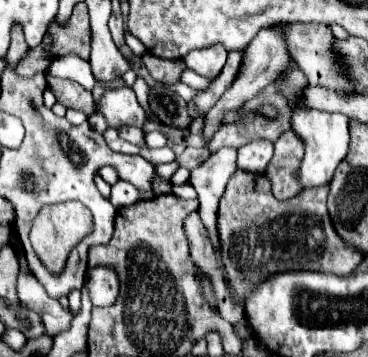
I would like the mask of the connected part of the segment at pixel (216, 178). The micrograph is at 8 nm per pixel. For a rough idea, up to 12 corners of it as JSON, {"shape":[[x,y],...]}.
{"shape":[[220,148],[192,170],[200,220],[214,250],[218,200],[236,172],[236,150]]}

